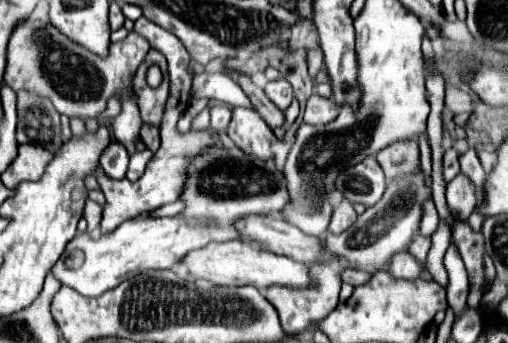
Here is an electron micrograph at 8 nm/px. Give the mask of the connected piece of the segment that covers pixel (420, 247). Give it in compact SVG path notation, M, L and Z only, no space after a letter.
M418 235L418 237L414 237L414 241L412 241L412 245L410 245L408 251L410 251L418 261L424 261L428 249L430 249L430 239L424 239L422 235Z

